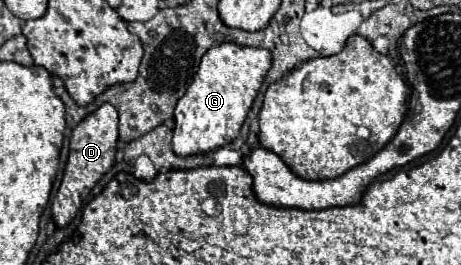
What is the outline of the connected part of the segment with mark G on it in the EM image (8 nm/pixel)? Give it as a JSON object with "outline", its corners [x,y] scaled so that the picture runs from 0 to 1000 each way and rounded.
{"outline":[[[482,162],[451,185],[434,230],[421,306],[377,419],[377,577],[390,592],[447,585],[482,547],[503,540],[521,502],[521,479],[568,328],[586,245],[590,208],[577,185],[521,177],[512,162]]]}

